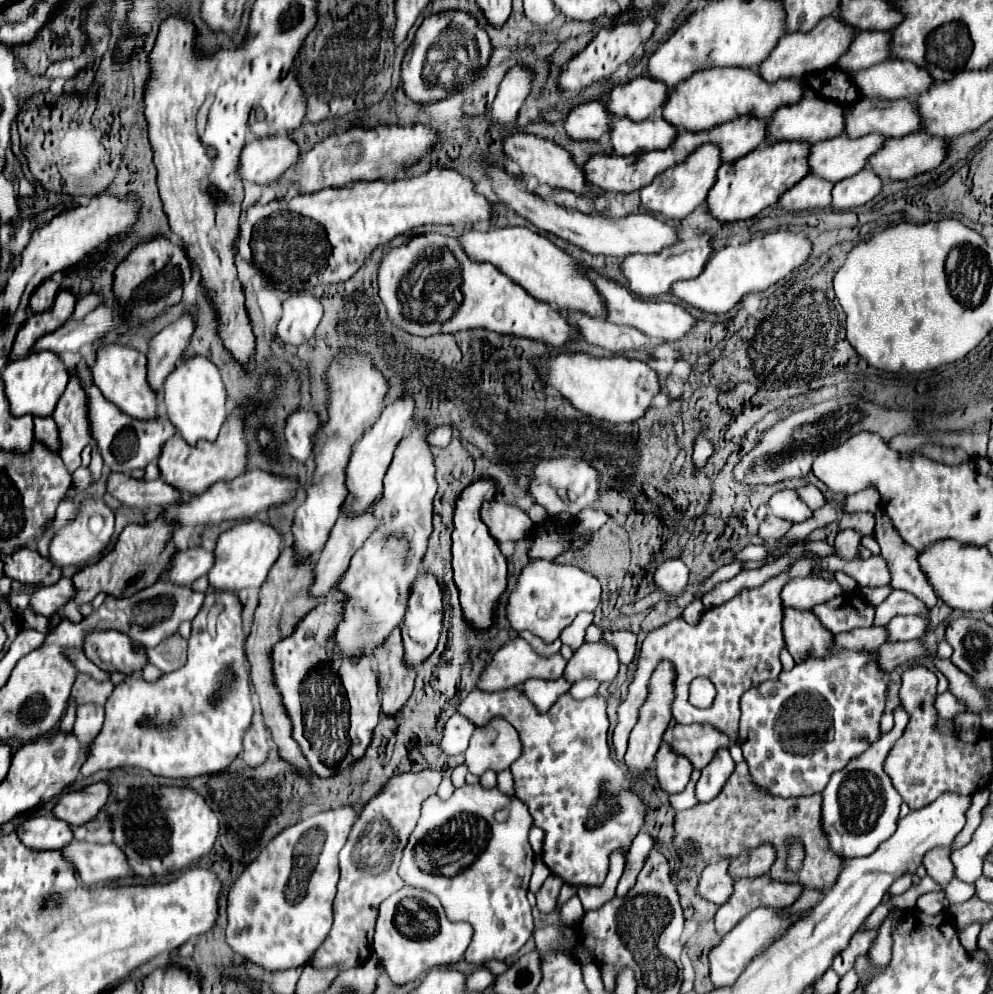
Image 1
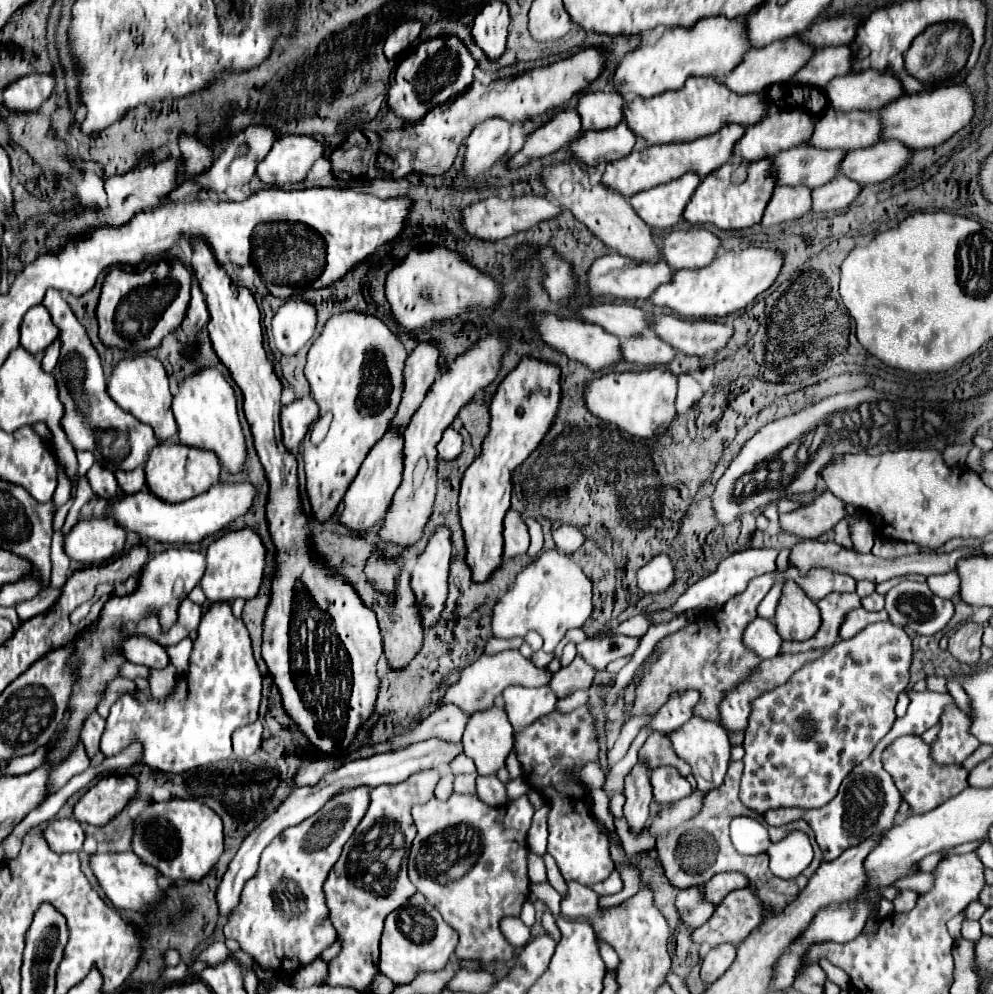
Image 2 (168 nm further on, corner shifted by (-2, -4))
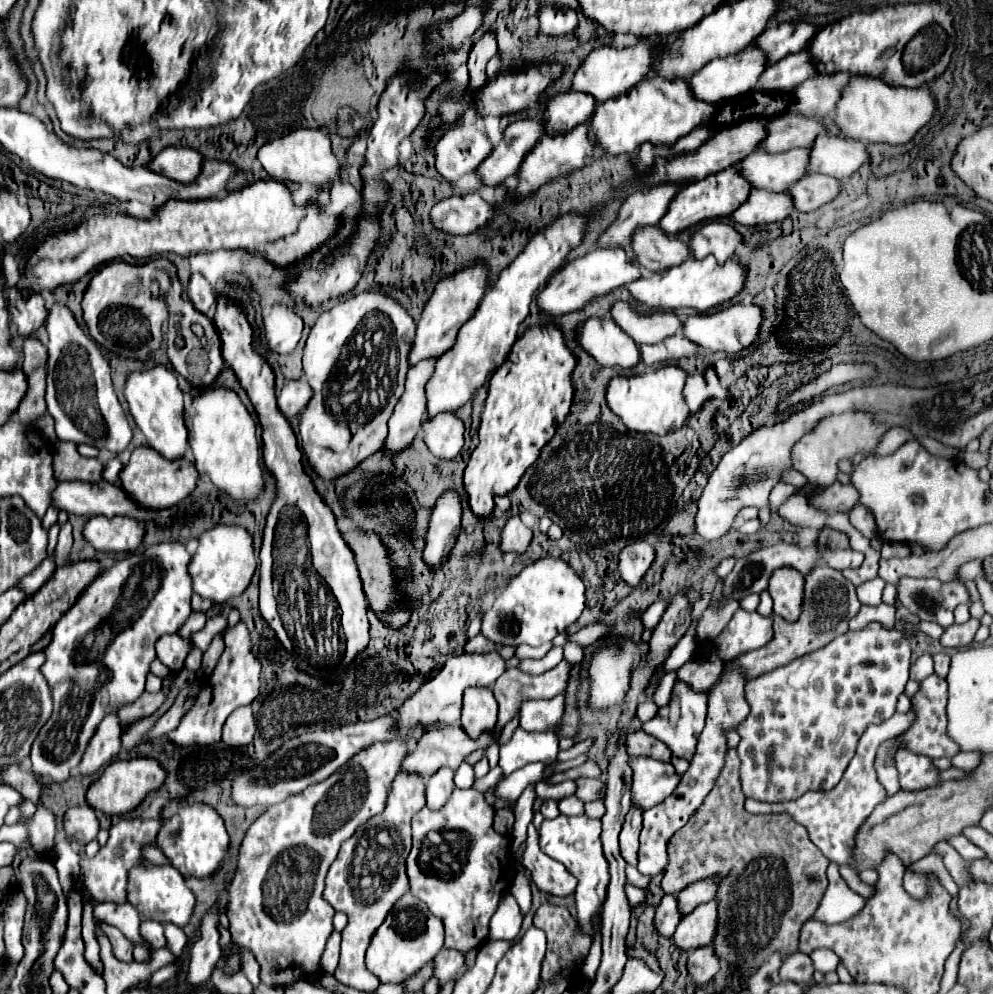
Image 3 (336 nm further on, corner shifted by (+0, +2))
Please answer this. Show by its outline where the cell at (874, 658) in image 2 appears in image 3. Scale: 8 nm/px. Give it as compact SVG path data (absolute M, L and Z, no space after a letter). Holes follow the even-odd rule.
M870 624L860 632L846 632L826 648L802 656L796 662L792 660L788 666L748 680L744 692L750 714L736 730L740 734L736 750L742 762L740 782L744 796L760 802L784 802L796 800L808 790L832 790L848 768L864 728L868 724L880 724L896 712L896 700L904 692L908 670L910 646L904 632Z

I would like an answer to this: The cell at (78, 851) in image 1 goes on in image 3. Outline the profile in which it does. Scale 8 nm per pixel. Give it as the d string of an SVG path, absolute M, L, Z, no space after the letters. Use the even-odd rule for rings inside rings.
M138 866L136 874L132 878L132 884L128 888L128 902L140 912L142 918L146 920L156 920L156 922L172 922L180 928L184 928L194 912L196 906L196 896L192 890L186 886L184 876L172 866Z

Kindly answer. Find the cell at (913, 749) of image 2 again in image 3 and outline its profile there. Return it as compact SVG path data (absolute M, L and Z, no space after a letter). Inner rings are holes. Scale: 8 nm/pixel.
M902 748L894 760L902 790L920 790L938 784L938 770L932 768L932 760L928 756L912 754Z

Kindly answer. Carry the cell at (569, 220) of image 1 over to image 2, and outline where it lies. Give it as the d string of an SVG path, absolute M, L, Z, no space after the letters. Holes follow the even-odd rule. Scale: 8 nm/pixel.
M704 228L670 230L662 234L660 254L662 260L674 270L702 268L714 260L718 246L720 240Z

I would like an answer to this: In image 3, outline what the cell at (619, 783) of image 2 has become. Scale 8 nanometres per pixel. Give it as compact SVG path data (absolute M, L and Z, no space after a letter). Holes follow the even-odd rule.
M676 680L674 682L674 688L672 688L672 696L670 696L670 702L662 708L658 708L656 716L650 718L648 722L644 722L642 730L646 730L648 734L660 738L670 750L674 756L680 756L680 758L686 758L690 760L694 750L696 750L696 742L698 742L698 736L700 732L704 730L704 720L706 720L706 702L708 702L708 694L706 692L696 692L692 690L690 684L682 682L682 680Z

